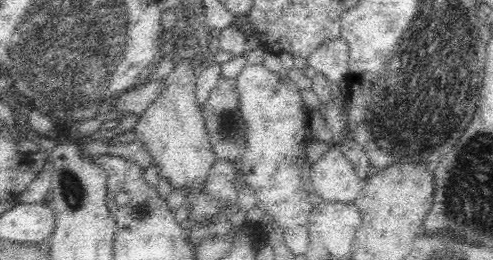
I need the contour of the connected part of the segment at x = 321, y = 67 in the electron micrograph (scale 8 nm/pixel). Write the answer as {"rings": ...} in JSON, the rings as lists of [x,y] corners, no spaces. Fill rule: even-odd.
{"rings":[[[342,36],[321,43],[318,49],[307,57],[307,65],[314,68],[315,73],[323,75],[329,85],[336,87],[349,74],[349,49]]]}

